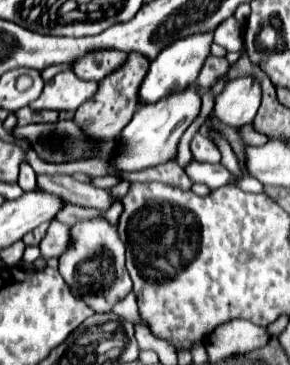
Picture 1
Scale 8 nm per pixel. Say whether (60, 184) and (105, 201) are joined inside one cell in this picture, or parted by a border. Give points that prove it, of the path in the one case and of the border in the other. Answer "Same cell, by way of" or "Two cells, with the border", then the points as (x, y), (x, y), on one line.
Same cell, by way of (84, 191)

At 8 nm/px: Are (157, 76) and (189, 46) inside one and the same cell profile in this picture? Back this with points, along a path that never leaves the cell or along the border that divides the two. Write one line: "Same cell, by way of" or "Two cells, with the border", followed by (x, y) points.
Same cell, by way of (170, 63)

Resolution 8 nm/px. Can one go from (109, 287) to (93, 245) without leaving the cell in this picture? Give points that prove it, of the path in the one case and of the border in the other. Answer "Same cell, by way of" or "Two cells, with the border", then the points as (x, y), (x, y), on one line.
Same cell, by way of (105, 266)

